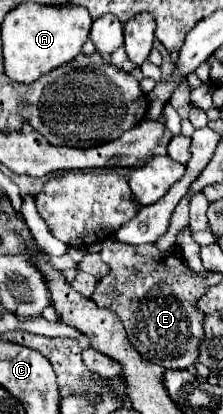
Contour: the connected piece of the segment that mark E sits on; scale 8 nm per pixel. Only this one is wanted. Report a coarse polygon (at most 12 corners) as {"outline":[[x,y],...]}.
{"outline":[[112,238],[92,300],[148,362],[188,370],[204,282],[176,250]]}

